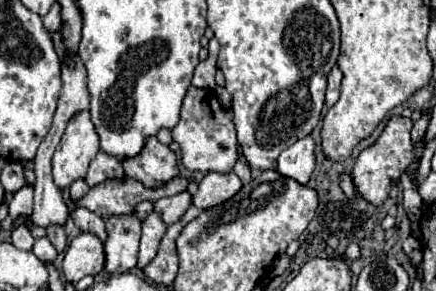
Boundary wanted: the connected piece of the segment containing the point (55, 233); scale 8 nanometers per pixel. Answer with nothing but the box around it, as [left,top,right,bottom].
[47,225,67,253]

